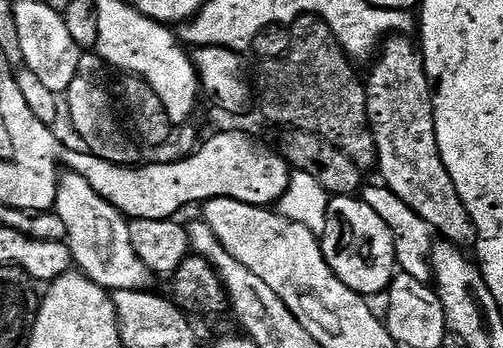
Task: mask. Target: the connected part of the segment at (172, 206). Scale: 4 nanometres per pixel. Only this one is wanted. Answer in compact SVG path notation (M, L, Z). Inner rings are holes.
M216 133L193 157L184 157L181 161L168 161L165 165L144 165L141 169L126 165L115 165L101 157L94 157L87 151L81 151L76 157L75 172L88 178L90 187L102 195L125 218L141 221L142 219L154 219L155 221L170 221L177 216L179 209L187 205L199 206L225 197L234 199L238 203L250 203L261 207L272 207L279 202L280 197L287 191L292 178L290 166L279 152L276 153L268 145L247 137L244 133Z

